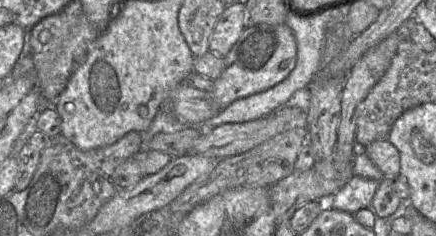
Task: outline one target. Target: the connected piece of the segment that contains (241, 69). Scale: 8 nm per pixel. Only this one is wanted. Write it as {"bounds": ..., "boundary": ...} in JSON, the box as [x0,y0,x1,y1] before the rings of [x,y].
{"bounds":[212,23,297,109],"boundary":[[[285,23],[257,24],[246,27],[238,41],[224,57],[225,69],[218,79],[214,80],[212,96],[221,109],[237,99],[265,91],[289,76],[297,61],[297,42],[292,29]]]}

